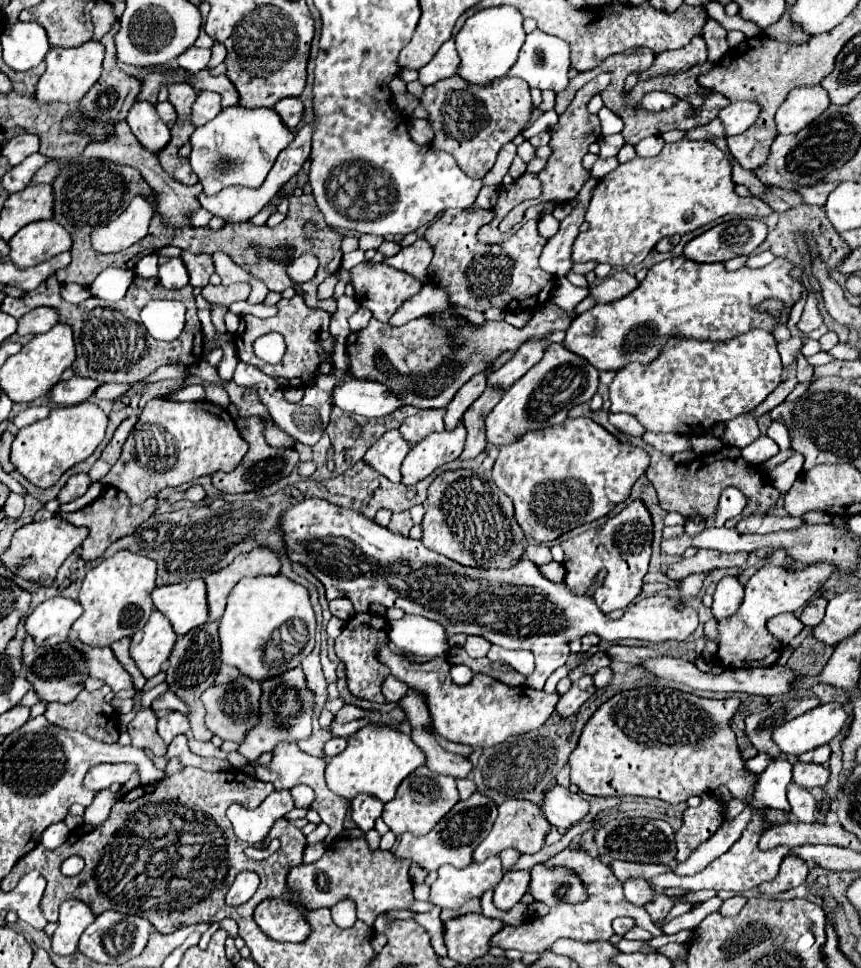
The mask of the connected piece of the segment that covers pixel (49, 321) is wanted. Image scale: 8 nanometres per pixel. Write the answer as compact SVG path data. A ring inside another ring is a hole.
M38 308L28 312L26 316L22 316L18 320L18 336L26 336L26 334L42 334L48 332L52 326L56 324L56 310L52 308Z

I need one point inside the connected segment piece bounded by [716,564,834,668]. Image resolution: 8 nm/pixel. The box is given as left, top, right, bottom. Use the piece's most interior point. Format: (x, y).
(744, 639)

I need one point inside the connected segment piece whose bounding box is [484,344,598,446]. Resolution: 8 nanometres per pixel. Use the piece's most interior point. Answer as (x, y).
(561, 380)

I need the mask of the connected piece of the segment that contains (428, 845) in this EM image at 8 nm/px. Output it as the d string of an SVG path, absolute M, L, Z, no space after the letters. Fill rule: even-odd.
M474 792L468 800L460 800L456 808L452 808L452 812L448 812L448 816L444 816L444 820L440 820L440 824L436 824L436 828L428 836L414 838L404 834L398 848L394 850L394 856L398 860L410 860L426 872L438 870L444 864L452 864L454 868L466 868L472 862L472 852L476 850L476 846L492 830L496 816L498 810L488 800L488 796L484 796L482 792Z

